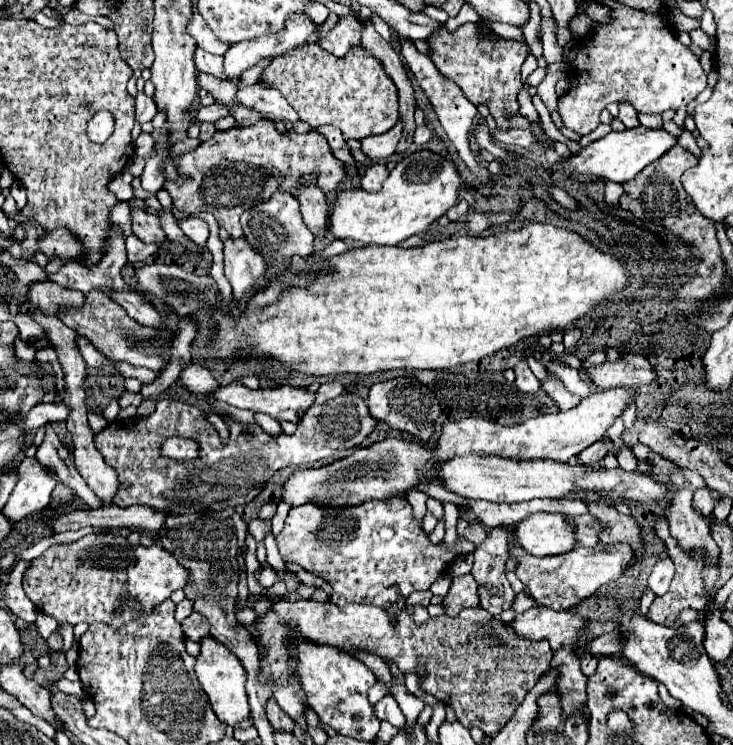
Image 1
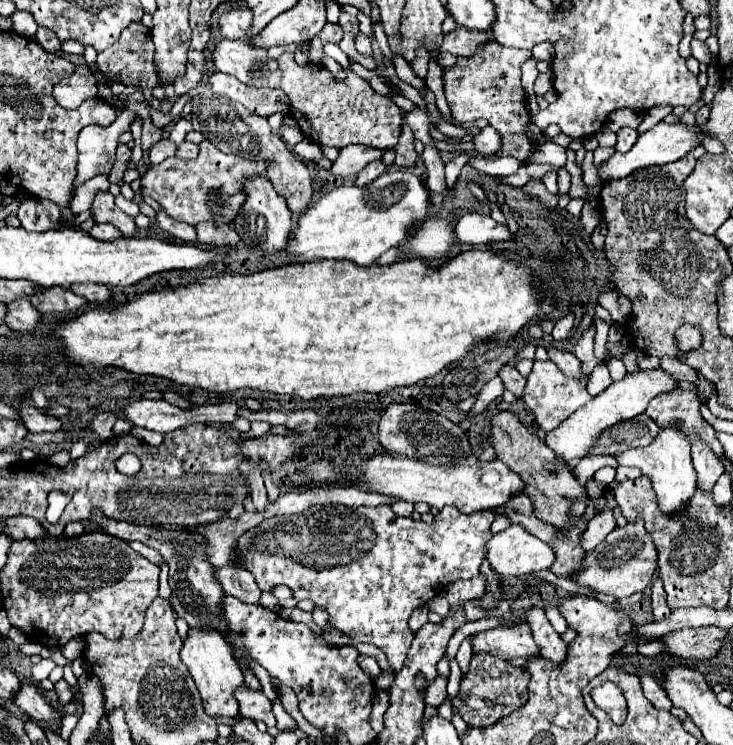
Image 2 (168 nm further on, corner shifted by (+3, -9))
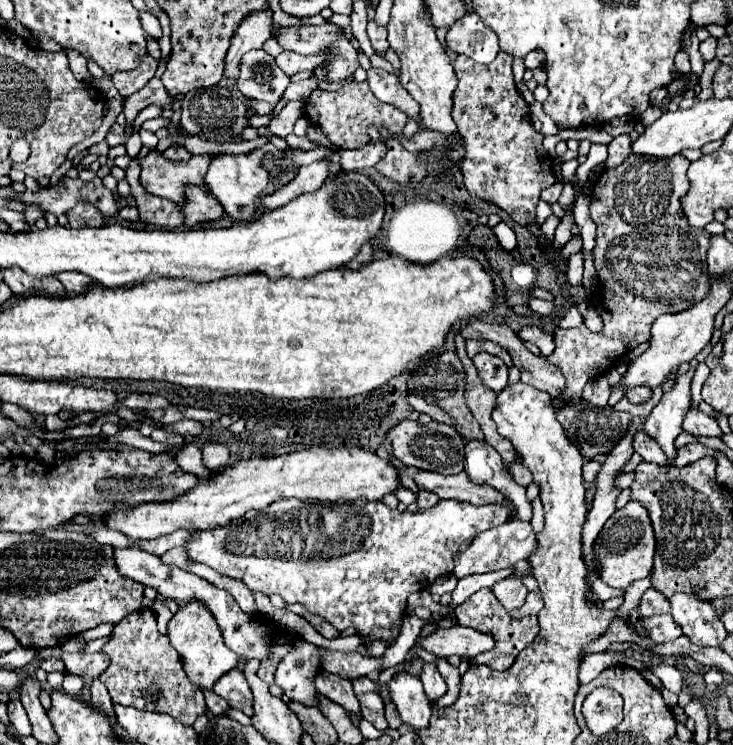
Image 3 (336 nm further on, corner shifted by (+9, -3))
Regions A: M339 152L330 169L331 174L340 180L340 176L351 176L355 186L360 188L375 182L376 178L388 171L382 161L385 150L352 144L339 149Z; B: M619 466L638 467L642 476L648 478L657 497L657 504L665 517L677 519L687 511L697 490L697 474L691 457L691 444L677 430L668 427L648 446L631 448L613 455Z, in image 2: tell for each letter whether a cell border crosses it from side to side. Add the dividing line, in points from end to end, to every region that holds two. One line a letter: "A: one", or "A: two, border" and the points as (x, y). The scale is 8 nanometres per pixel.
A: two, border (381, 159), (371, 161), (352, 178)
B: one

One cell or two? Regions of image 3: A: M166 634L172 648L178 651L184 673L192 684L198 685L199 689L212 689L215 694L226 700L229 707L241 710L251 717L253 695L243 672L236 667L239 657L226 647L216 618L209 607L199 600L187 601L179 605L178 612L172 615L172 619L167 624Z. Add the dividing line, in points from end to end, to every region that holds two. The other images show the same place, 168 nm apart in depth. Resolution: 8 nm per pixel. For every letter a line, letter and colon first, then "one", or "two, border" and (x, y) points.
A: two, border (236, 668), (234, 667), (226, 671), (211, 688)

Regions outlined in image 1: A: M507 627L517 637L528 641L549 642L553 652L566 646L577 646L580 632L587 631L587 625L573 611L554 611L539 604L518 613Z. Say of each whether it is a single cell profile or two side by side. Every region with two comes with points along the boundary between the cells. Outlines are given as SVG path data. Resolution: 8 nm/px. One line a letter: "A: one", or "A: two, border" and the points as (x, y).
A: one

